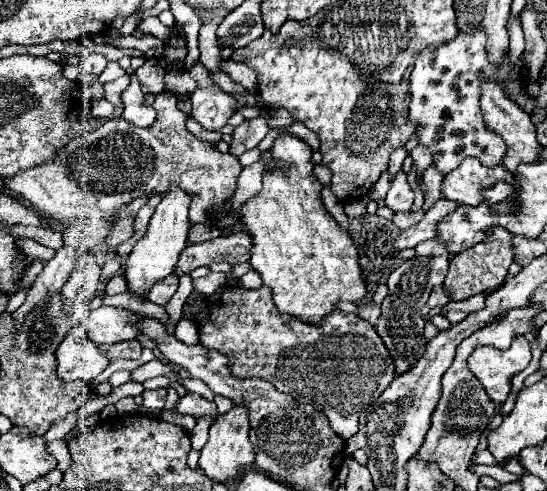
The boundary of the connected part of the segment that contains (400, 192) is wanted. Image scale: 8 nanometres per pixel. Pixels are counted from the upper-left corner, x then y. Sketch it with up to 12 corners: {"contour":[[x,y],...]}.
{"contour":[[398,172],[386,194],[394,212],[410,210],[414,192]]}

